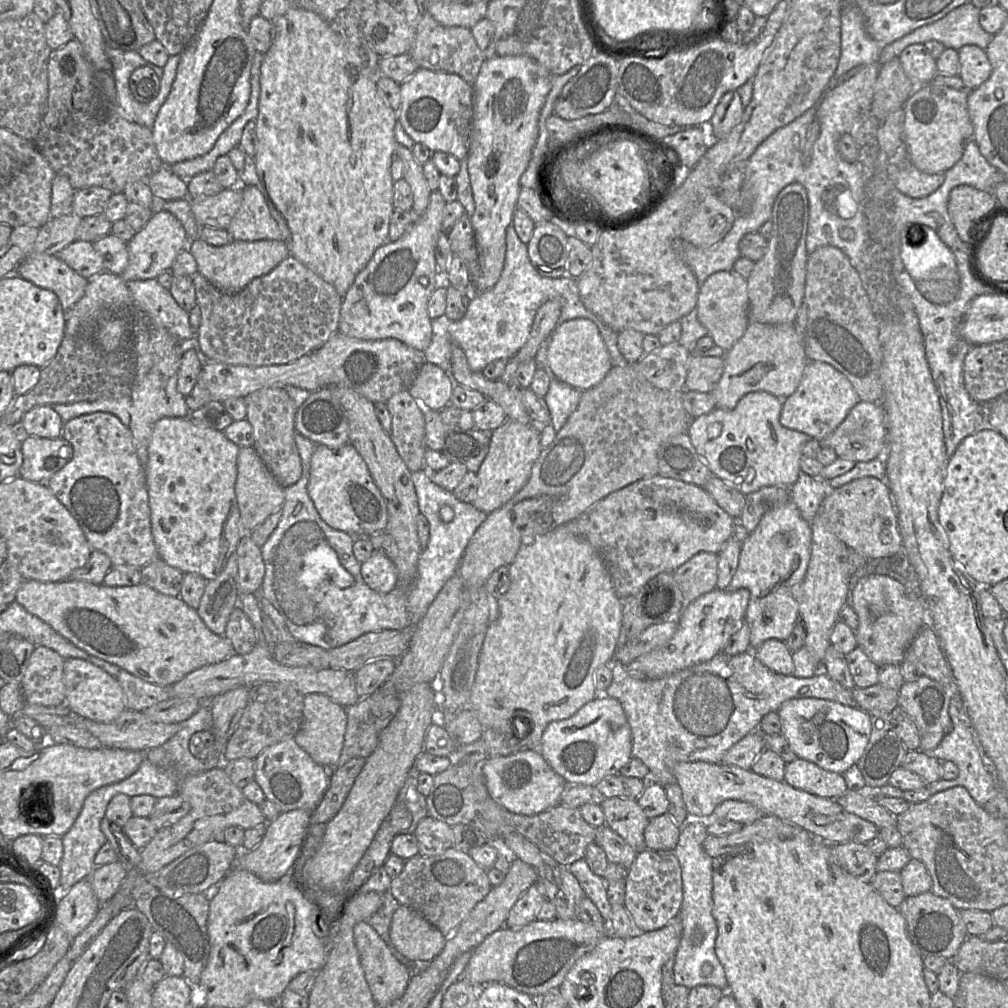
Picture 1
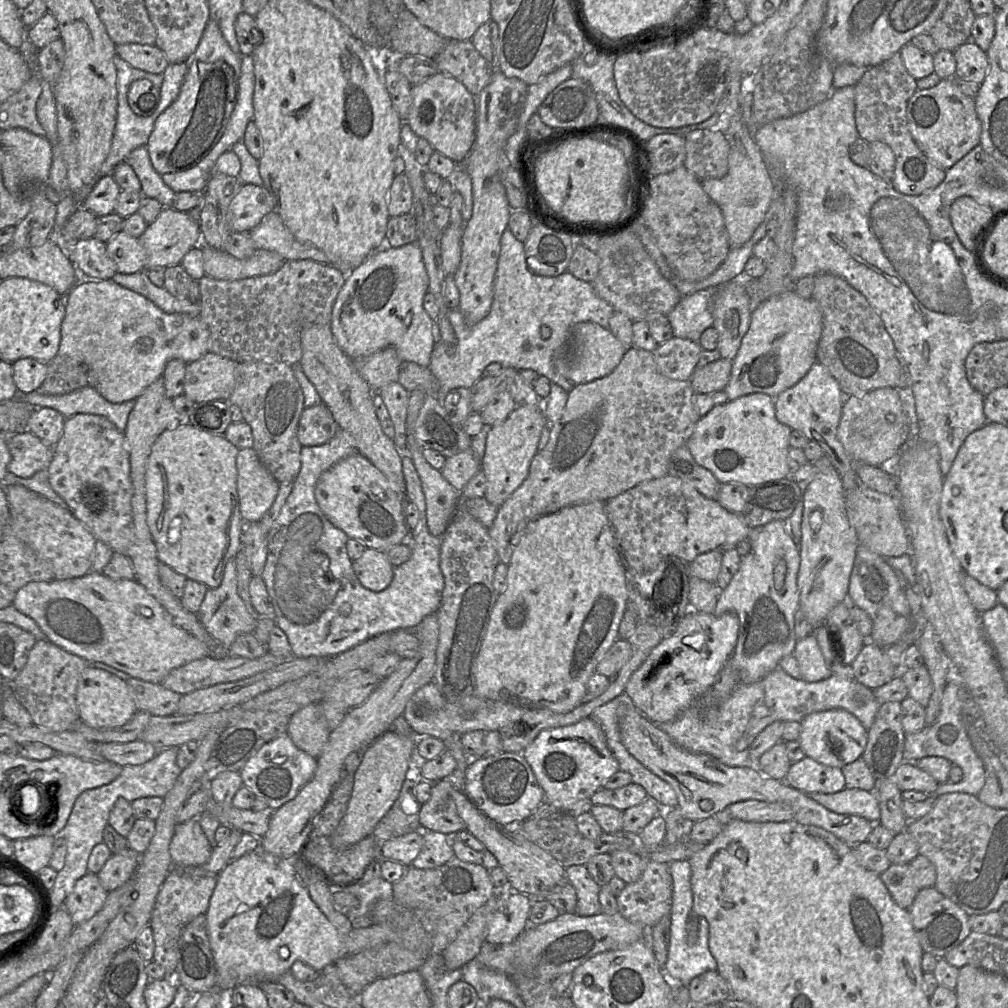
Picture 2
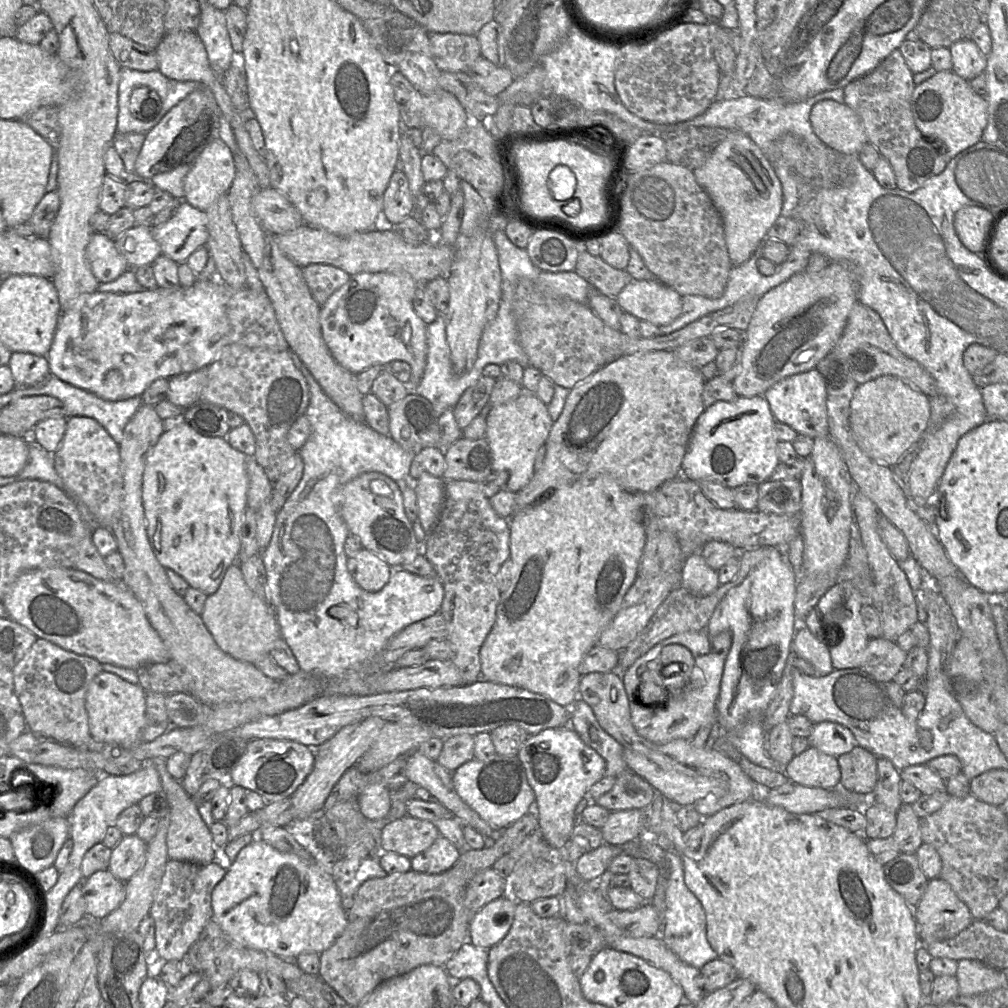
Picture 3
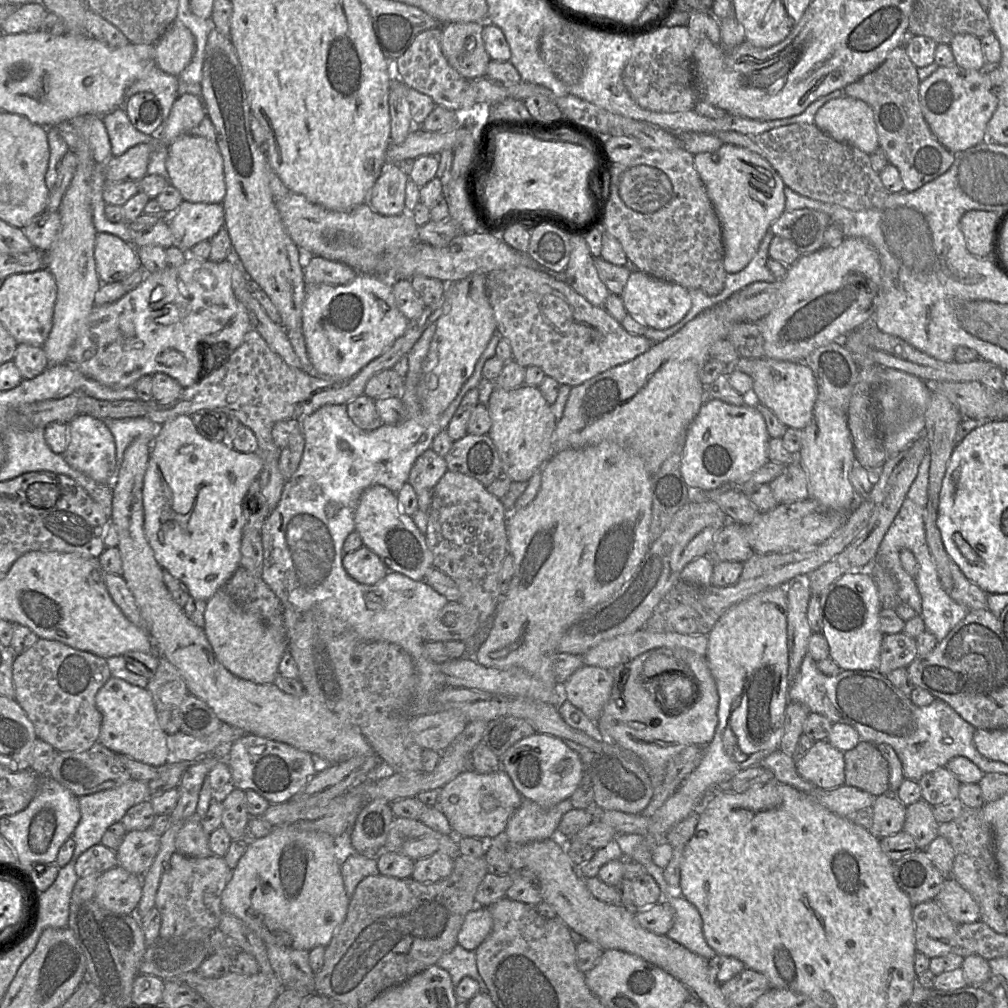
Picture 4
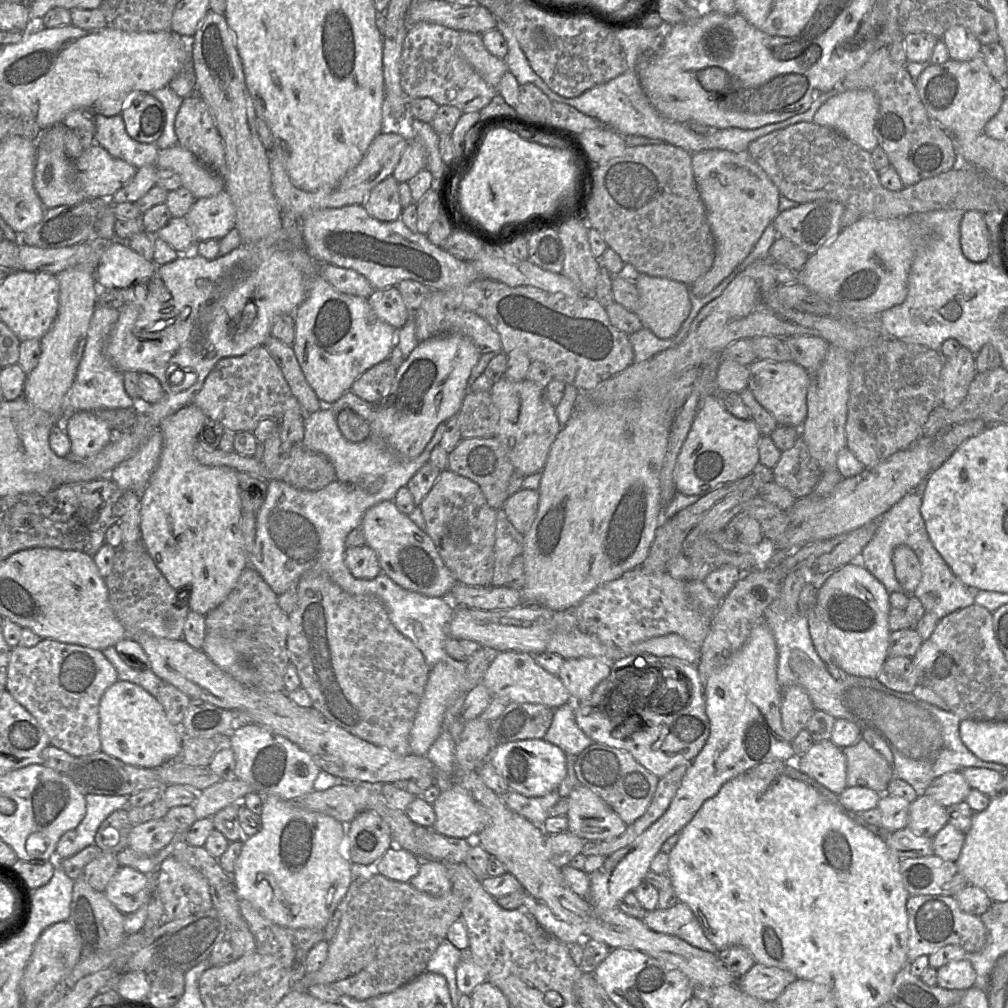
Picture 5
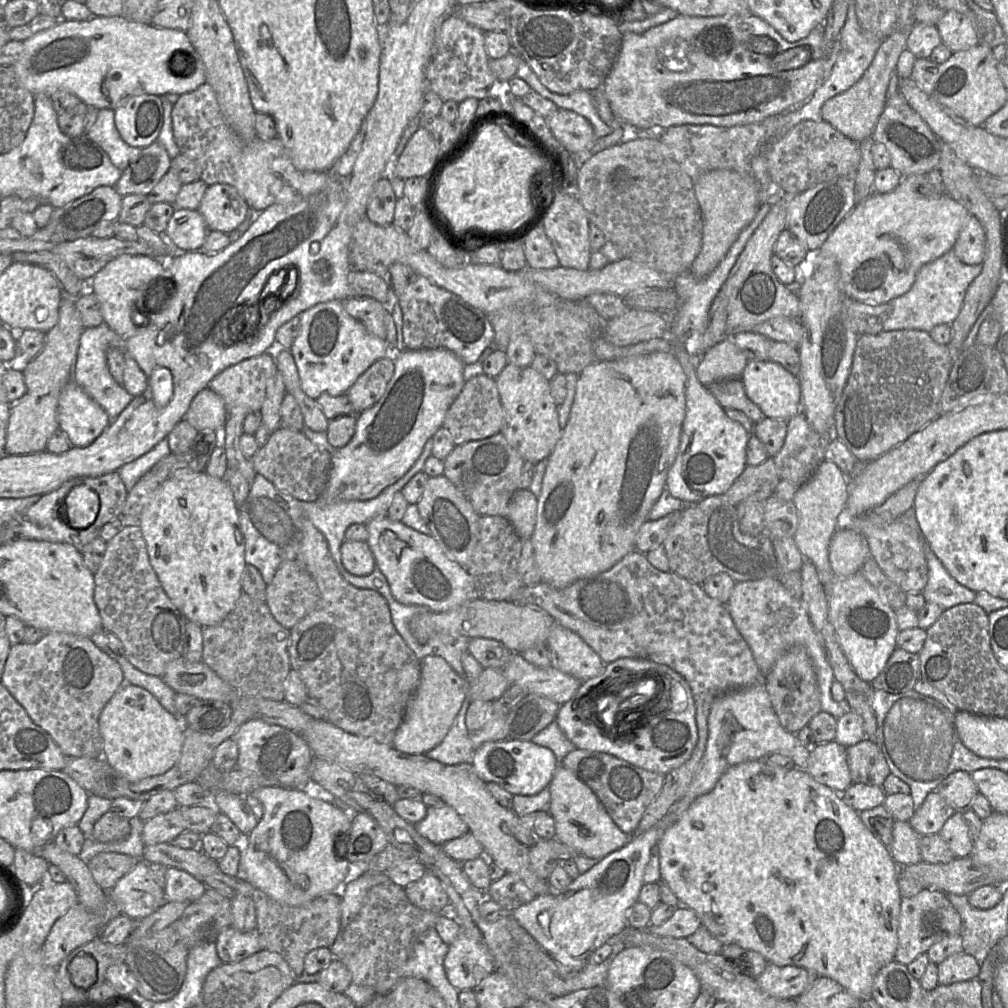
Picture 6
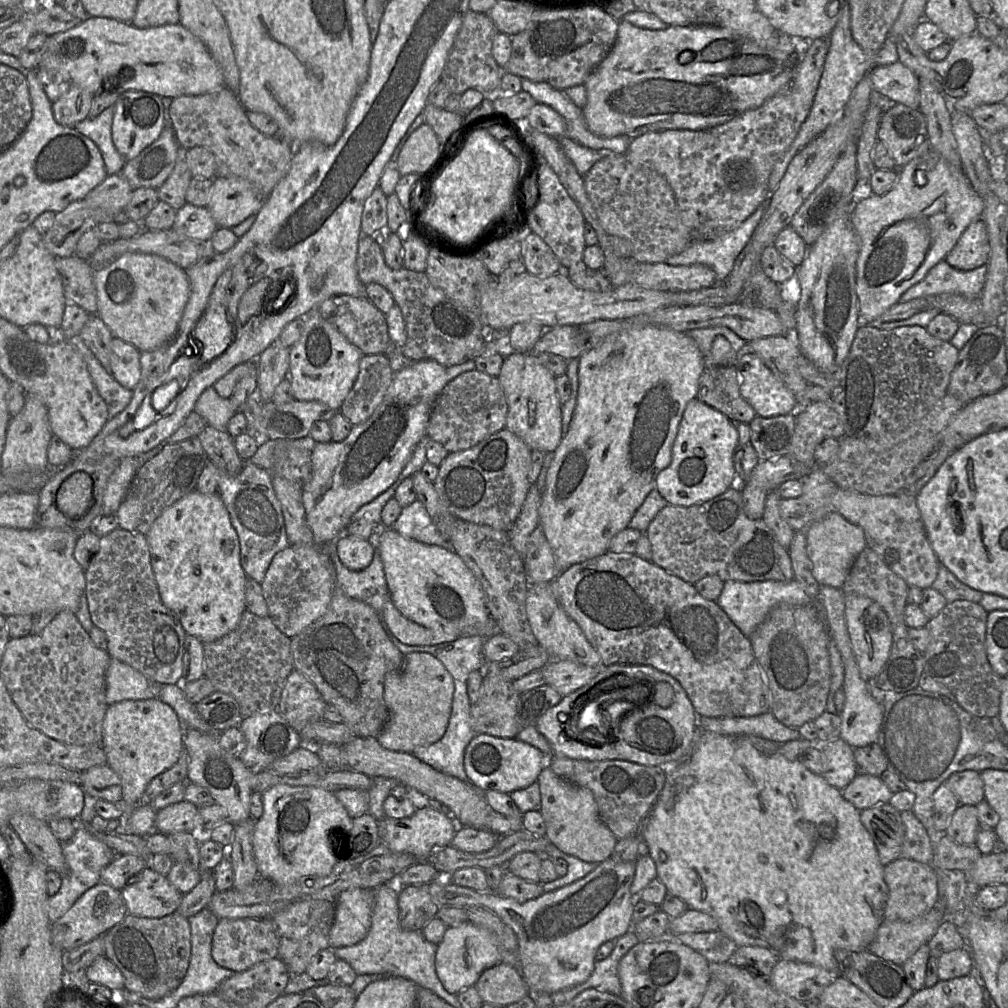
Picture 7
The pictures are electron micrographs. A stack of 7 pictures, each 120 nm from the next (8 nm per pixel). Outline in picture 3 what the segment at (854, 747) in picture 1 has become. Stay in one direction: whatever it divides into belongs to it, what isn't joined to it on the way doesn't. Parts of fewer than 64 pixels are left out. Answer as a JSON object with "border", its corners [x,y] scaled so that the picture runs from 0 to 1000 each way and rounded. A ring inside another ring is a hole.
{"border":[[[823,715],[809,717],[802,734],[805,740],[829,752],[852,739],[840,721]]]}

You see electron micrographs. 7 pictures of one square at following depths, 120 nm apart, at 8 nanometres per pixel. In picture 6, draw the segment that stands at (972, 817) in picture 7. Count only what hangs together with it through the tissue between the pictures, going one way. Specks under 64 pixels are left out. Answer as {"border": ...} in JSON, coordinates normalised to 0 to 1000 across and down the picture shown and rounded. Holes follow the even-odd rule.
{"border":[[[948,805],[938,813],[932,828],[940,837],[948,851],[963,848],[965,834],[955,812],[954,805]]]}

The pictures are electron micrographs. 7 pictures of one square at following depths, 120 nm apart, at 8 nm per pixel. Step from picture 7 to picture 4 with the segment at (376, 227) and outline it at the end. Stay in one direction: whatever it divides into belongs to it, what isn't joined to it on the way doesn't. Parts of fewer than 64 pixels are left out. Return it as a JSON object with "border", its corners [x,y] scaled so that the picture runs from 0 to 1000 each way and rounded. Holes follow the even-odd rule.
{"border":[[[381,163],[381,168],[369,186],[364,202],[375,212],[380,214],[396,213],[402,209],[402,188],[406,174],[400,172],[394,164]]]}

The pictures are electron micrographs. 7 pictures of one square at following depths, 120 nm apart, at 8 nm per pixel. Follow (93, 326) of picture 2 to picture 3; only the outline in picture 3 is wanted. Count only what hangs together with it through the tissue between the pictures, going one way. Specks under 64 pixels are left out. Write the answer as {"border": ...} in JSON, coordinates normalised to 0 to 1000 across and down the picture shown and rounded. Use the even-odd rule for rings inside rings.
{"border":[[[196,276],[188,285],[156,285],[134,291],[95,288],[81,292],[60,313],[46,352],[50,371],[104,397],[140,394],[152,378],[203,365],[218,352],[224,342],[229,341],[230,325],[224,310],[227,296],[228,287],[215,276]]]}

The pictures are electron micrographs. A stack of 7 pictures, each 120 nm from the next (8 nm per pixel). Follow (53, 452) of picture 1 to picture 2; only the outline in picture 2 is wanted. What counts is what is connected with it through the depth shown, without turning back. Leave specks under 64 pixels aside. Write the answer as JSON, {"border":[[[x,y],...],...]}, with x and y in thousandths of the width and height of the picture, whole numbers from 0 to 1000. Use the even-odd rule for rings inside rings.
{"border":[[[29,428],[8,433],[7,441],[11,450],[8,469],[20,474],[30,474],[46,466],[53,454],[53,443],[44,440]]]}

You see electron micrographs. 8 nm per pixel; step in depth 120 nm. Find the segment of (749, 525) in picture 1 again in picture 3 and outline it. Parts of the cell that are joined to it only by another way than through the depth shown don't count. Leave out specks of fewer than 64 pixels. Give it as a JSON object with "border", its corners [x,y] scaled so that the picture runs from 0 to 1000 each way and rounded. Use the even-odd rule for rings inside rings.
{"border":[[[794,475],[761,476],[752,481],[751,506],[768,510],[793,511],[795,491]]]}

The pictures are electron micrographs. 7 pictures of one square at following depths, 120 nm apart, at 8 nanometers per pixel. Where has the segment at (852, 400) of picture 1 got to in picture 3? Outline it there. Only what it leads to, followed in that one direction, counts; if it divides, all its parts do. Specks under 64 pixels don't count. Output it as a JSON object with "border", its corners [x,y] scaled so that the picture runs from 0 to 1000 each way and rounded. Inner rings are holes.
{"border":[[[810,366],[781,373],[758,389],[769,416],[785,423],[794,431],[805,435],[822,433],[820,387],[815,371]]]}

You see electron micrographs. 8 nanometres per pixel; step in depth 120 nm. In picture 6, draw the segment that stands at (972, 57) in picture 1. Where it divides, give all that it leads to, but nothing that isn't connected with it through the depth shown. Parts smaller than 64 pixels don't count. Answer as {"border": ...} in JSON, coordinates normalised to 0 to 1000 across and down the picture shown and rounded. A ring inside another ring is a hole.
{"border":[[[948,10],[939,11],[929,26],[935,42],[944,52],[960,50],[971,44],[964,21]]]}

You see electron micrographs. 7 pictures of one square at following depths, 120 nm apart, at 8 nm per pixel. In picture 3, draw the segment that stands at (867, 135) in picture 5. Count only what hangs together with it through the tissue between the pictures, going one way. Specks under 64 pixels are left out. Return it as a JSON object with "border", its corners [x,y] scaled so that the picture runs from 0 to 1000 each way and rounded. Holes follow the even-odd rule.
{"border":[[[818,99],[805,110],[804,121],[809,134],[820,146],[840,154],[851,154],[861,142],[852,115],[841,104]]]}

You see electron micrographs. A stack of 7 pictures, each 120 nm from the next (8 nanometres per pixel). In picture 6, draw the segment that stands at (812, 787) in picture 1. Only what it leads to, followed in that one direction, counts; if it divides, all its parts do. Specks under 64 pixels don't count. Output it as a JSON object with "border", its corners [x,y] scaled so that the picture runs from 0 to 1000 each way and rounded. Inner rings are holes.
{"border":[[[828,735],[808,738],[804,743],[801,763],[796,764],[828,786],[836,786],[845,777],[839,742]]]}

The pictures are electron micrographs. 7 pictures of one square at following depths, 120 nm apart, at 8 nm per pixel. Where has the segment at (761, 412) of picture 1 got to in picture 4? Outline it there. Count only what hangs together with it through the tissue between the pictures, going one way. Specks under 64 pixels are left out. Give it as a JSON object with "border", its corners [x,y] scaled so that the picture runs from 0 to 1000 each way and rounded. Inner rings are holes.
{"border":[[[700,396],[682,428],[676,456],[677,472],[685,485],[697,487],[736,479],[764,457],[764,435],[759,416],[749,403]]]}

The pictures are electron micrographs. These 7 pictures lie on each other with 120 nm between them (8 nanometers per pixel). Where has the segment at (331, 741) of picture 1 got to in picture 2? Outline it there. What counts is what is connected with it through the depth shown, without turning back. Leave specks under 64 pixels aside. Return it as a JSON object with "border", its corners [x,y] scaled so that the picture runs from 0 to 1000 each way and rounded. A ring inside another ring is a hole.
{"border":[[[316,696],[293,706],[285,722],[285,728],[293,740],[313,753],[318,748],[327,727]]]}

